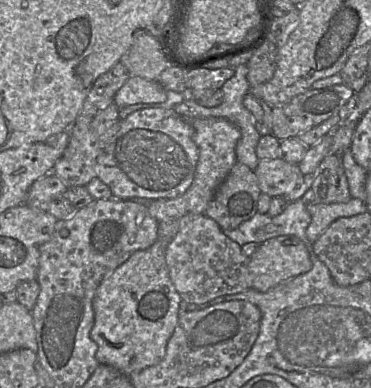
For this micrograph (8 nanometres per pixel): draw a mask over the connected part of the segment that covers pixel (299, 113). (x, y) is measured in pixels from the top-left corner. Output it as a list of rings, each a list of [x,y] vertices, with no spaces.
[[[337,84],[321,89],[308,89],[292,98],[288,103],[273,107],[272,134],[281,141],[299,137],[338,114],[354,94],[355,91],[346,84]]]

